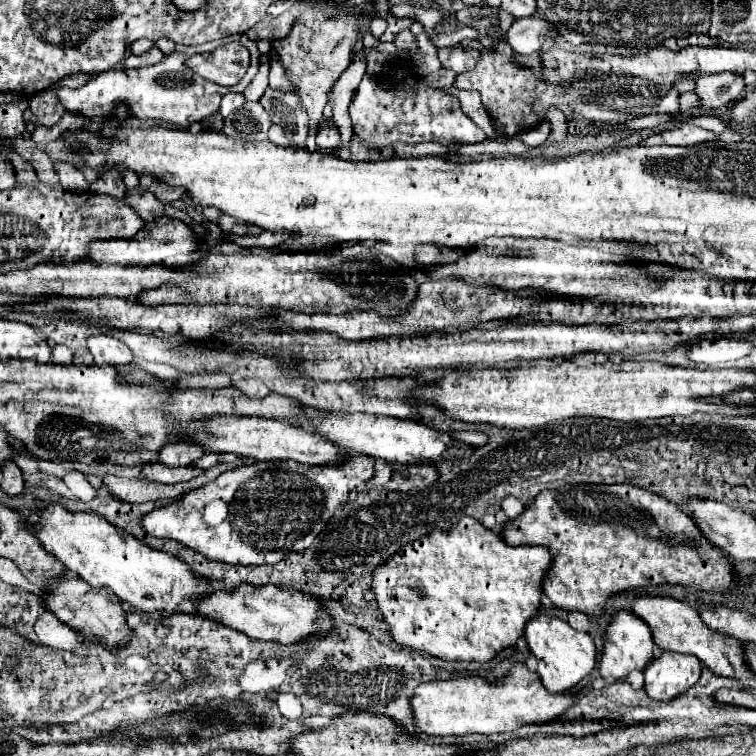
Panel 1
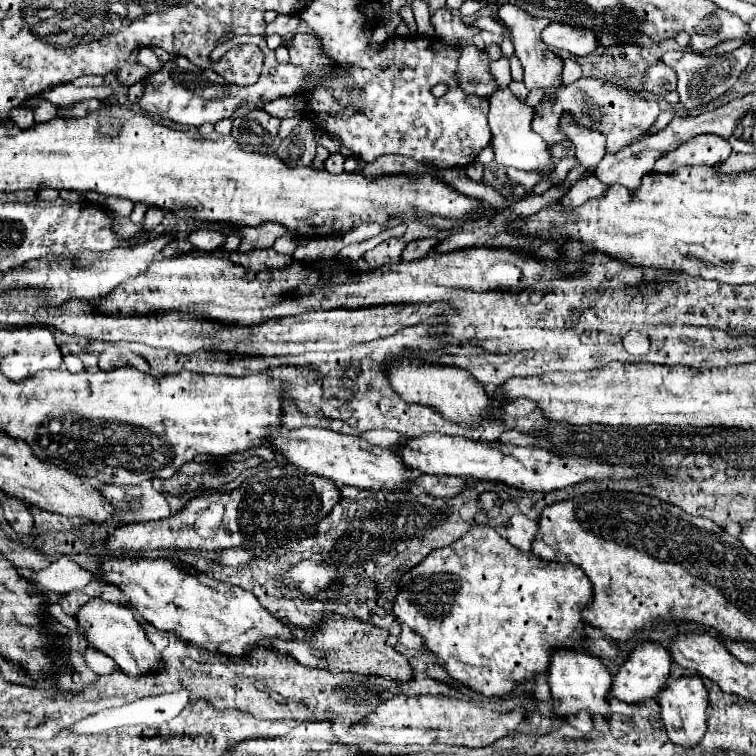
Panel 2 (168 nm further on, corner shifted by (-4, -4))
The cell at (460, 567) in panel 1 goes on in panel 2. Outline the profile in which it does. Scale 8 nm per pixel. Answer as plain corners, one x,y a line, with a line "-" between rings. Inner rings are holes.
475,525
469,529
469,533
465,537
461,537
459,541
455,541
453,545
449,547
443,547
443,549
435,549
433,553
429,553
429,557
425,557
417,567
413,567
411,571
407,571
403,577
401,577
401,585
399,585
399,593
397,593
397,599
393,603
393,613
395,617
411,627
415,633
419,633
423,639
425,639
425,645
431,653
435,653
441,661
443,661
443,667
447,669
447,673
471,687
475,693
479,695
485,695
485,697
507,697
519,683
527,683
527,681
535,681
537,675
541,673
547,673
549,669
549,663
551,663
551,655
557,651
557,649
579,649
583,647
587,635
585,635
585,621
581,617
581,611
589,607
589,601
593,601
593,589
591,589
591,581
585,577
585,573
577,567
577,565
559,565
559,563
553,563
553,561
543,561
539,557
535,557
533,553
523,553
519,551
517,547
513,547
507,539
503,539
493,527
489,525

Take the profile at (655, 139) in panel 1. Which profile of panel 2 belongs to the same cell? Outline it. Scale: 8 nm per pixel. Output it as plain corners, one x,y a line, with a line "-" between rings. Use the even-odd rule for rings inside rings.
697,135
685,141
679,149
667,153
665,157
657,159
655,171
669,173
675,171
679,165
719,165
731,155
731,145
725,143
717,135

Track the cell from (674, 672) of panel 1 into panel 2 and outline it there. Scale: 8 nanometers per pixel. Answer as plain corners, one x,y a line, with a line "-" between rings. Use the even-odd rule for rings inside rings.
679,677
677,681
669,683
663,693
659,695
659,707
661,707
661,717
667,729
667,735
673,743
677,745
687,745
695,747
707,729
707,707
709,707
709,697
703,681
699,677

